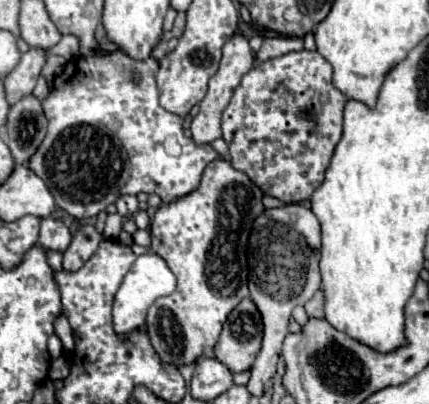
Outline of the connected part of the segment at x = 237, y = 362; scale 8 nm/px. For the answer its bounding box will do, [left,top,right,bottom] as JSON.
[216,298,262,374]

